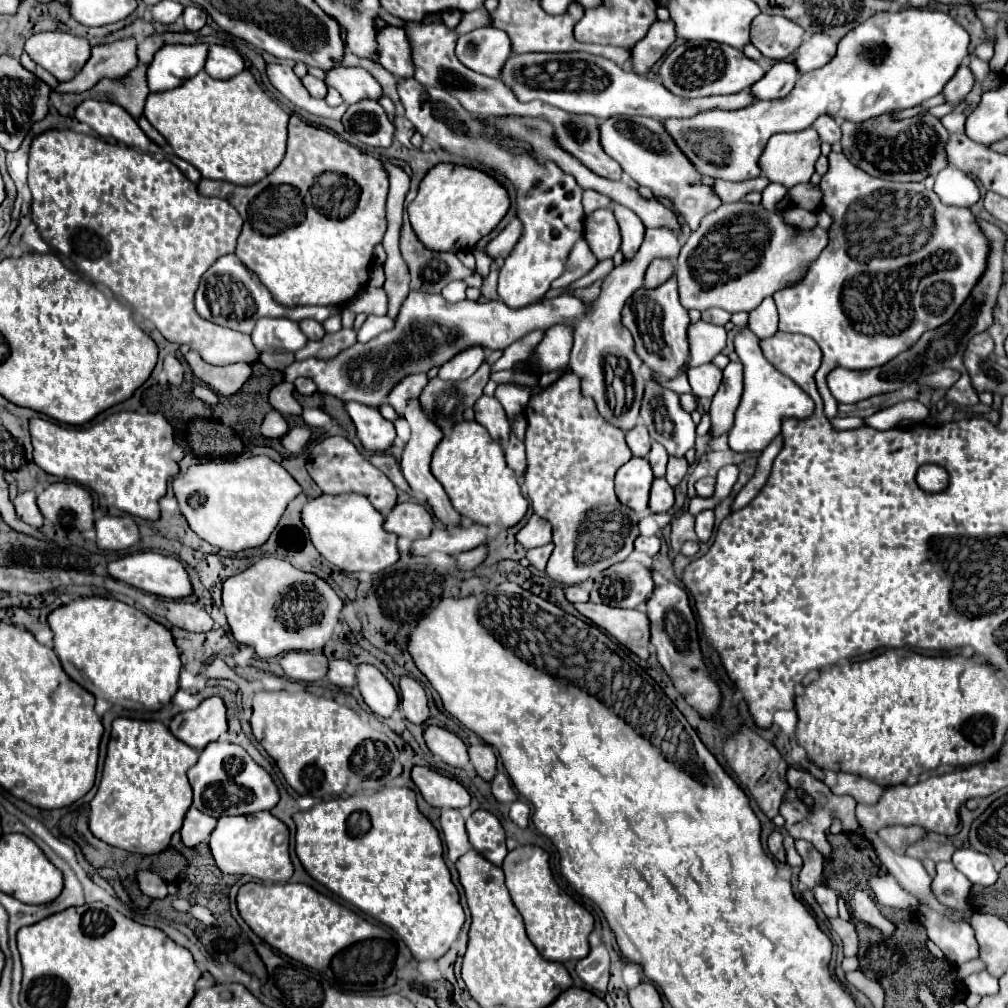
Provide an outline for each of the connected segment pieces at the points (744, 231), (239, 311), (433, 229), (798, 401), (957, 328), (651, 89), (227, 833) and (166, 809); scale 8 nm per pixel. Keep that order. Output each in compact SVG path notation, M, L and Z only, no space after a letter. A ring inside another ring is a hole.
M746 201L722 205L716 213L704 217L700 227L688 237L682 253L678 255L678 287L680 287L680 303L684 309L706 311L712 307L720 307L728 313L752 311L760 301L768 295L774 295L784 285L797 283L804 277L804 269L810 261L814 261L822 249L828 245L828 233L820 227L814 227L806 235L792 235L792 227L780 221L778 213L768 213L762 205L750 205Z
M224 255L202 275L202 281L196 291L196 311L216 325L240 333L252 333L256 321L262 317L290 317L292 321L316 319L322 323L332 313L338 313L338 307L282 307L272 299L270 291L252 271L248 271L248 267L244 267L244 263L236 255Z
M440 163L420 181L416 199L406 207L418 241L430 251L470 251L506 215L510 199L506 189L486 173L462 165Z
M750 329L736 335L734 347L744 365L744 395L736 409L736 421L730 429L728 443L732 451L760 451L780 433L782 417L808 417L814 411L814 401L764 359L758 337Z
M978 219L982 231L986 233L986 237L990 239L992 245L992 253L990 253L990 263L988 263L988 271L984 273L984 277L978 281L972 297L960 307L960 313L956 313L956 317L952 317L952 321L944 323L938 329L932 329L928 333L924 333L924 337L908 351L900 353L896 359L888 361L882 367L870 369L870 371L850 371L844 367L836 367L834 371L828 373L828 387L832 391L832 395L836 397L838 403L858 403L862 399L868 399L872 395L880 395L880 393L890 393L896 391L924 375L936 373L944 367L952 367L958 369L961 373L960 379L948 390L947 394L937 404L938 410L951 402L956 402L960 406L971 406L979 403L979 396L974 387L972 387L971 379L962 365L962 353L966 349L966 343L976 335L986 331L992 325L992 307L996 305L996 297L998 291L1002 287L1002 277L1004 277L1004 267L1002 267L1002 255L1004 255L1004 235L1000 233L1000 229L992 227L990 223Z
M524 53L512 55L502 69L504 83L514 89L520 101L544 101L552 107L564 109L568 113L586 113L598 119L610 119L616 115L646 115L664 119L688 119L704 109L742 109L754 99L748 91L720 97L678 97L668 91L662 83L648 77L636 75L634 71L624 71L616 63L596 57L590 53Z
M270 811L252 813L248 817L220 817L210 837L210 849L222 873L252 875L272 883L286 883L294 873L288 853L288 827Z
M118 717L112 723L108 755L102 771L102 781L96 797L90 803L90 831L104 843L140 855L154 855L170 845L170 839L180 831L188 807L192 805L192 789L186 771L198 761L198 751L178 741L160 721L138 721Z

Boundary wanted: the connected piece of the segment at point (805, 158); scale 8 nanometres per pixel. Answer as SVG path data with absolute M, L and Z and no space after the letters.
M812 127L798 133L776 133L768 139L766 149L760 157L760 171L766 179L770 179L770 183L780 183L786 189L792 189L800 183L810 181L818 157L820 157L820 139Z

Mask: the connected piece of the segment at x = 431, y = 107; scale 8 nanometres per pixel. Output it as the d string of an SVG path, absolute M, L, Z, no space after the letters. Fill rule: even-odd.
M412 77L398 83L398 93L406 109L406 117L412 121L412 125L422 137L434 139L436 145L450 155L466 157L484 165L486 169L490 169L490 173L502 175L514 185L516 217L522 221L522 235L506 257L504 267L500 269L498 295L500 301L512 309L538 303L550 289L550 283L564 273L564 265L574 243L582 239L584 189L570 173L562 171L554 161L538 163L532 147L526 141L508 137L494 125L486 125L478 117L470 115L460 105L460 101L456 101L450 93L444 93L444 89L422 87ZM514 149L522 149L524 153L514 153Z

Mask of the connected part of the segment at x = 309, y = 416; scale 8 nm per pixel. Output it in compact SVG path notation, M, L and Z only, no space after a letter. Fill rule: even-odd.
M304 409L302 419L304 419L304 423L306 423L308 427L322 427L322 425L326 425L328 421L332 421L322 409Z

